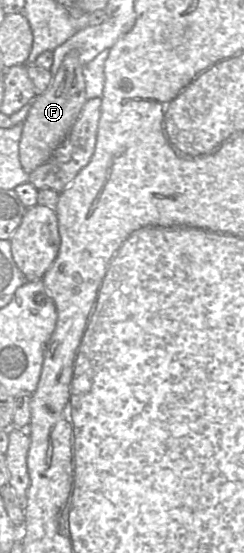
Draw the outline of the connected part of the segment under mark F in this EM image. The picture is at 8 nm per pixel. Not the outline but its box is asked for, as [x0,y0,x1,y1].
[19,50,87,173]

